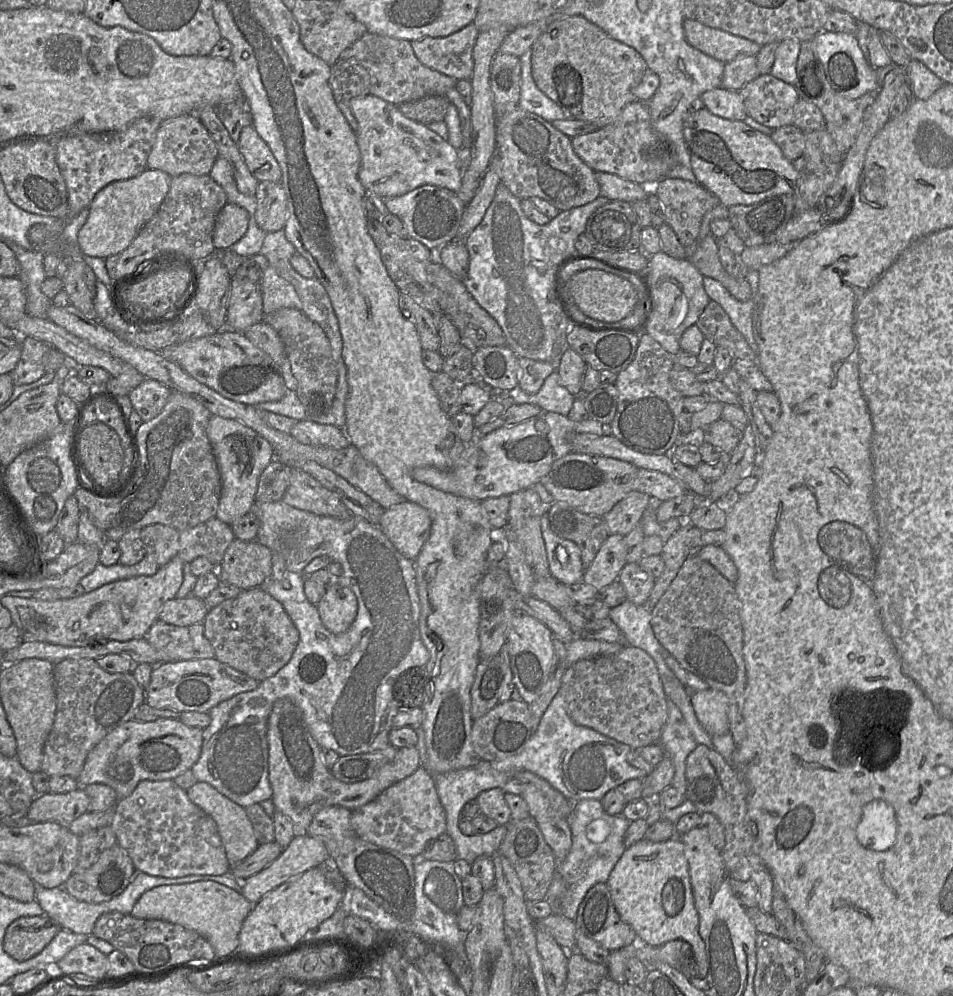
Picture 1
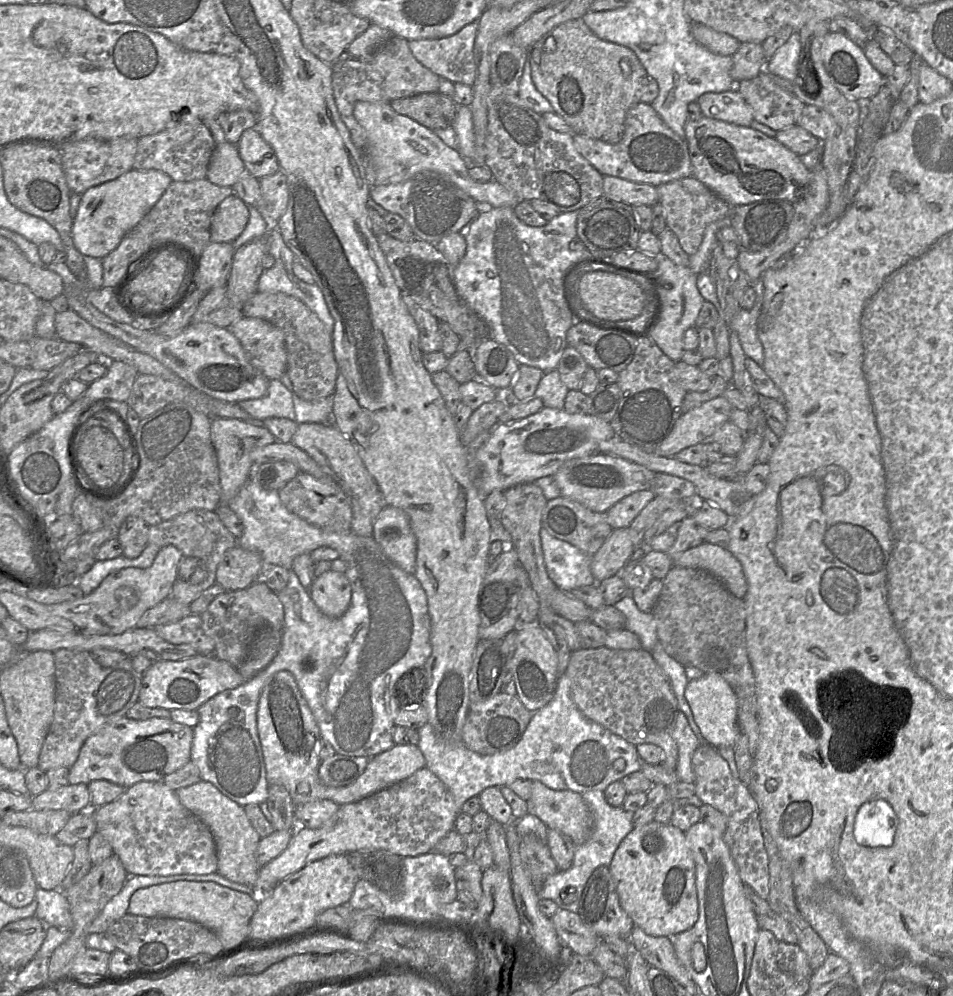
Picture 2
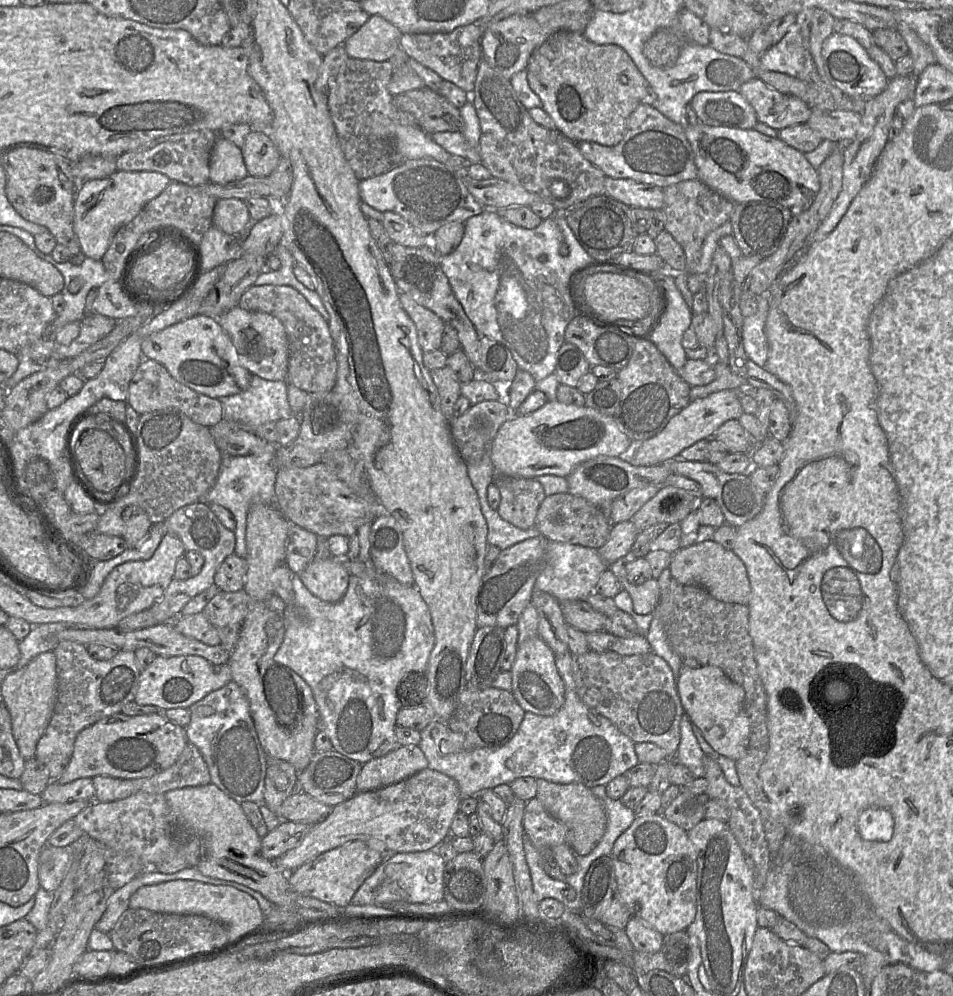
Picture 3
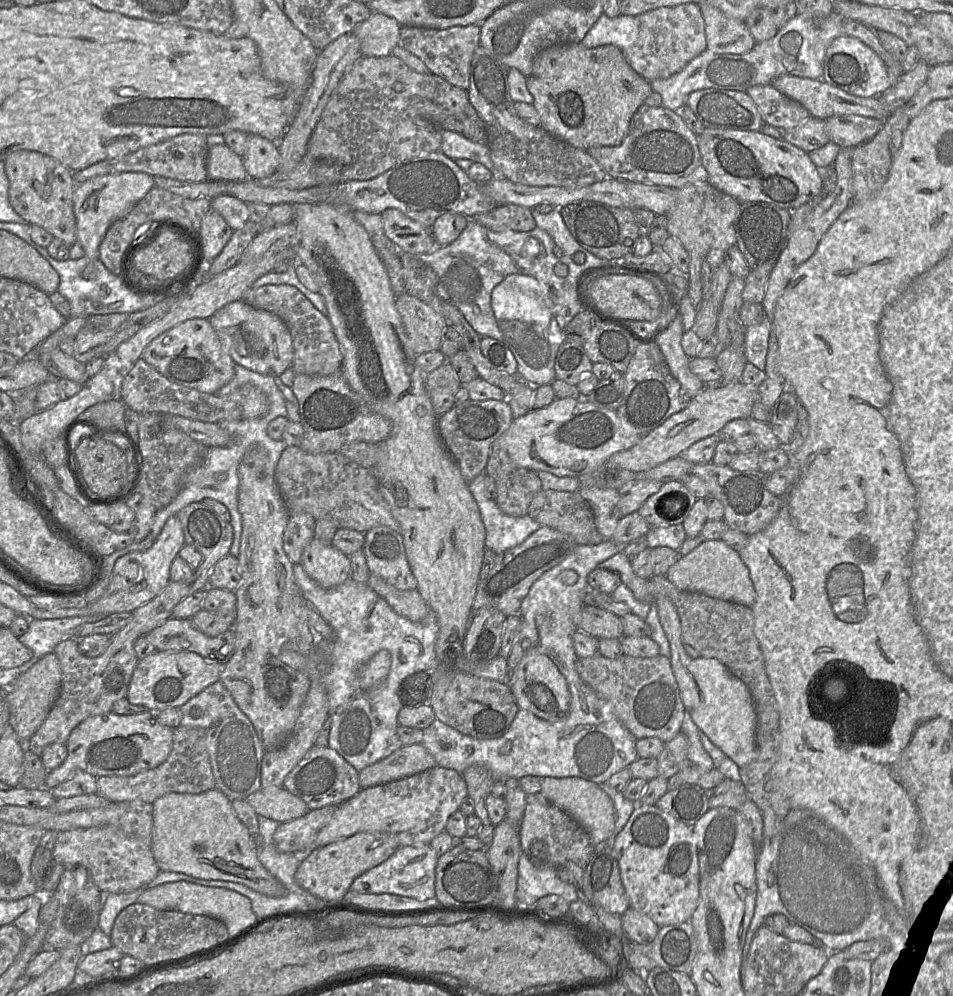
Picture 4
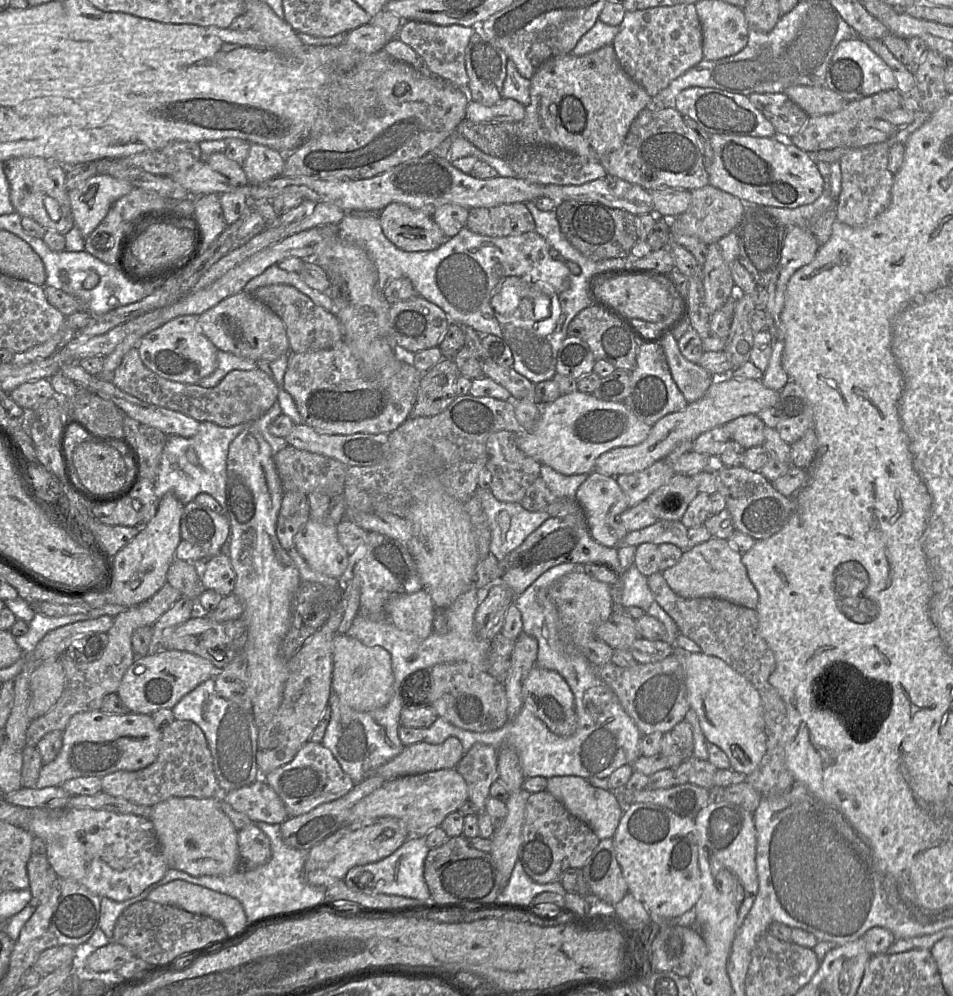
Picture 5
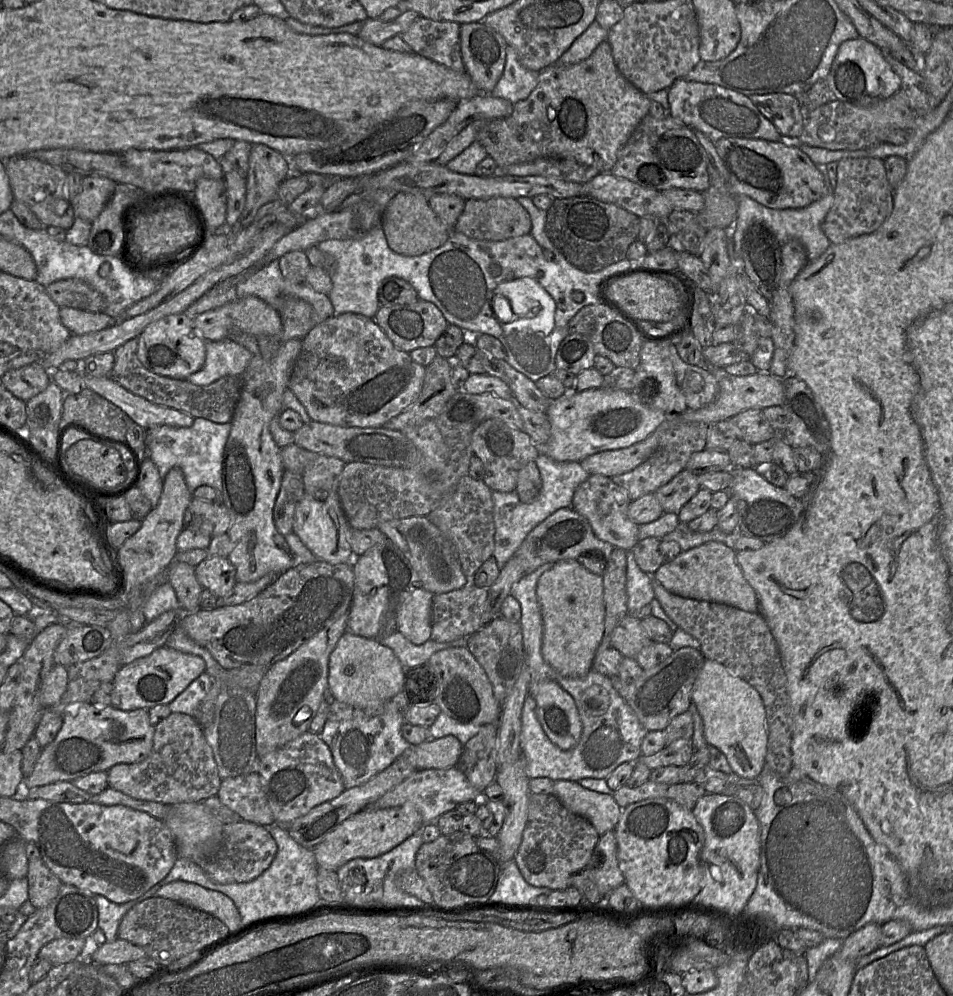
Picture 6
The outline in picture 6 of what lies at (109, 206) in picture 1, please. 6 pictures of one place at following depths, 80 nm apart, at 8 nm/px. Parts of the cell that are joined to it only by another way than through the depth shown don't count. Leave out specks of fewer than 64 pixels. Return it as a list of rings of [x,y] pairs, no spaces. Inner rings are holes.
[[[85,175],[79,193],[70,200],[75,217],[92,223],[113,195],[117,183],[99,175]]]

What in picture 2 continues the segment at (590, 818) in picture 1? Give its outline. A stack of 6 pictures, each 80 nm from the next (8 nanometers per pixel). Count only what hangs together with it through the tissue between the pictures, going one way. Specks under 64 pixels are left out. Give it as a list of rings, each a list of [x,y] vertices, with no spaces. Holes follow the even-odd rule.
[[[593,790],[582,794],[584,801],[588,804],[594,818],[594,826],[590,837],[586,842],[575,846],[572,866],[567,870],[558,870],[546,878],[541,890],[538,892],[539,899],[554,901],[559,909],[577,913],[583,889],[592,872],[600,866],[611,864],[614,853],[625,836],[634,828],[633,814],[622,807],[614,807],[607,803],[604,791]],[[574,892],[576,899],[573,903],[564,902],[565,894]]]

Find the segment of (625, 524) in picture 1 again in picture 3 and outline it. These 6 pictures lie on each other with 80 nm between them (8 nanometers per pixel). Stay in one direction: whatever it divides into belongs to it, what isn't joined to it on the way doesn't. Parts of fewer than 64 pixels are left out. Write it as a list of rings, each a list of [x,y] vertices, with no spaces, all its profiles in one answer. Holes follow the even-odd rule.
[[[664,486],[635,488],[618,497],[612,503],[611,523],[617,524],[631,520],[635,513],[658,493],[661,487]]]

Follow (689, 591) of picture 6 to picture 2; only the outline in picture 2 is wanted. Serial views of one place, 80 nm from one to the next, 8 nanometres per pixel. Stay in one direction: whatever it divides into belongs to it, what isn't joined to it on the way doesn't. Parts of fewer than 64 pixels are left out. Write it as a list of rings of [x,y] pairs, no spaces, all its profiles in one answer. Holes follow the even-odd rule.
[[[704,542],[689,548],[673,560],[673,567],[700,569],[717,578],[738,599],[747,592],[747,582],[740,562],[728,550]]]

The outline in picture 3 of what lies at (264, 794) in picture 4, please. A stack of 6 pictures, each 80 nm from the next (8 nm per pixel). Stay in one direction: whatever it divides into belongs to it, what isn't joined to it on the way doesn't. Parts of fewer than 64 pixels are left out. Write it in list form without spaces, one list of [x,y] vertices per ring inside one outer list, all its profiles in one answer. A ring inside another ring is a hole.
[[[297,791],[281,805],[281,818],[284,821],[316,825],[324,820],[332,807],[315,800],[310,795]]]

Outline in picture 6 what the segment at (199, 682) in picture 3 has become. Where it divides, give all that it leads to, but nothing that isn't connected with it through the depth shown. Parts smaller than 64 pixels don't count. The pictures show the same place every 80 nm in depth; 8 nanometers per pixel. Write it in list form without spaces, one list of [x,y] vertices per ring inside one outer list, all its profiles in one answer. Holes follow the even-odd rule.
[[[163,646],[146,657],[123,665],[118,670],[112,682],[112,707],[131,711],[168,705],[203,672],[206,673],[202,658]]]

